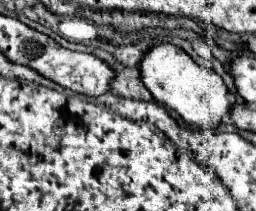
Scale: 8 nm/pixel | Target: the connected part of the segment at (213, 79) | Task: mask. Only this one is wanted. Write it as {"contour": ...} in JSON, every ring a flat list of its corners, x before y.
{"contour":[[156,44,152,50,148,50,142,58,140,70,142,82,150,90,154,100,180,114,180,118,190,126,218,130,224,122,222,118,230,114,234,106,234,100,226,90,222,78,214,70,196,64,184,50,174,44]]}

